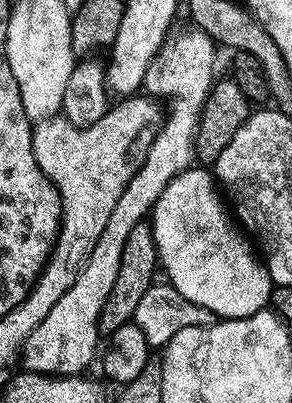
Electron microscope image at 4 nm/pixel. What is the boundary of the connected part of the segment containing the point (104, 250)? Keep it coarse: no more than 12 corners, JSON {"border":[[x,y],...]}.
{"border":[[205,31],[165,39],[143,90],[169,99],[76,280],[26,337],[23,370],[87,372],[130,229],[193,166],[218,75]]}

